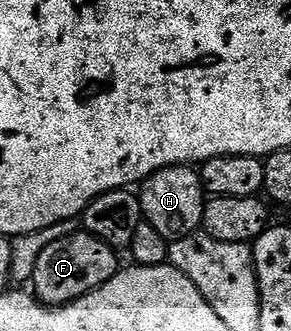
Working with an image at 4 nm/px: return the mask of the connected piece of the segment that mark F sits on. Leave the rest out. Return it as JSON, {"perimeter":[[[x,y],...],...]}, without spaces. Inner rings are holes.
{"perimeter":[[[78,231],[69,240],[51,243],[39,255],[31,272],[33,285],[37,288],[36,296],[49,307],[60,307],[68,302],[78,301],[109,280],[109,256],[111,253],[105,243],[84,231]]]}

